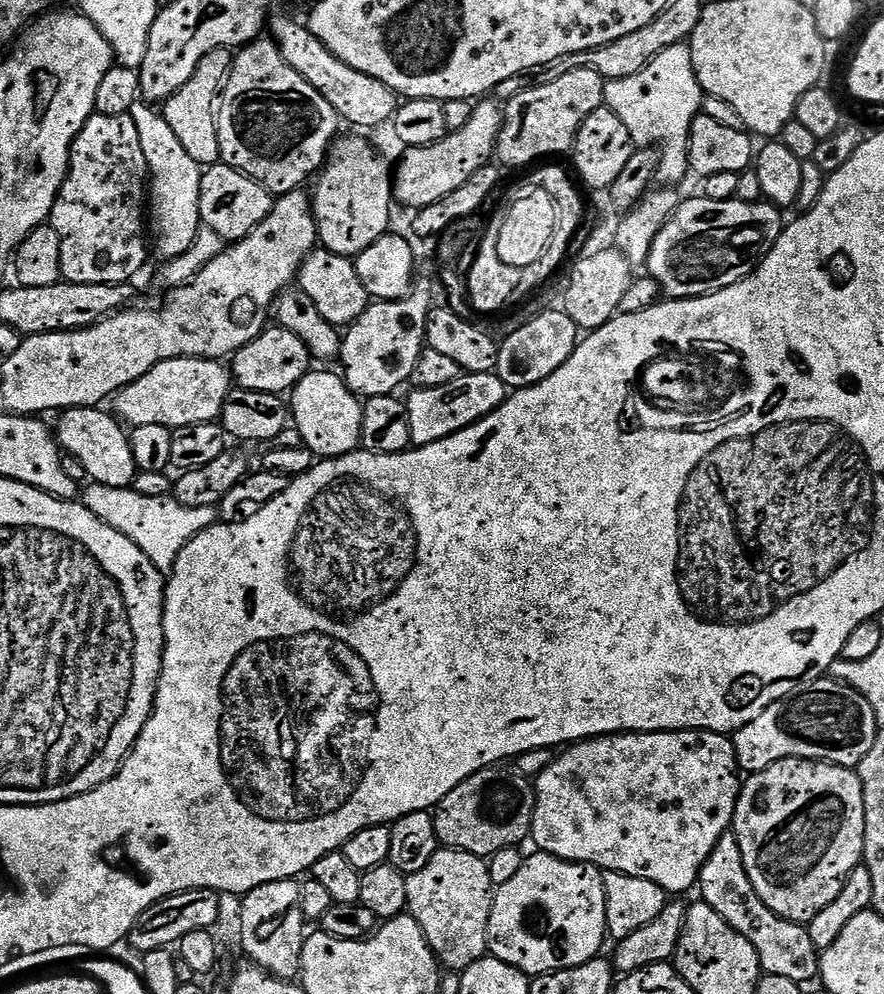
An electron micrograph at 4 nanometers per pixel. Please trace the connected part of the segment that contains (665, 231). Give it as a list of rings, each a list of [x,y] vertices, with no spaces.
[[[697,195],[697,200],[685,199],[675,214],[662,226],[658,238],[648,255],[647,275],[658,282],[661,293],[674,300],[689,300],[691,296],[708,296],[712,292],[722,290],[726,286],[734,286],[742,278],[746,278],[770,254],[774,242],[778,242],[780,233],[786,223],[781,209],[775,204],[734,200],[710,200],[707,196]]]

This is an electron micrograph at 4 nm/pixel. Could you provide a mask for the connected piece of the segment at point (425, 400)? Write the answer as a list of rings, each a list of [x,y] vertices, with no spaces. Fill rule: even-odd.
[[[495,371],[470,372],[462,374],[454,382],[446,382],[446,386],[412,390],[412,393],[406,396],[412,444],[416,446],[433,444],[442,438],[450,438],[466,430],[494,410],[498,410],[498,406],[502,406],[509,395],[509,387]]]

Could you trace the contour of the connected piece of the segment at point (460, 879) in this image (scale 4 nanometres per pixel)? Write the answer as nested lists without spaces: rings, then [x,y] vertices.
[[[441,846],[422,870],[408,876],[407,911],[422,926],[426,942],[445,969],[459,974],[489,955],[488,927],[493,895],[488,860],[457,848]]]

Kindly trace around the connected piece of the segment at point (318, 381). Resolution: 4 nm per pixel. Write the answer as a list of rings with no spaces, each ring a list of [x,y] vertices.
[[[309,370],[290,393],[290,416],[301,432],[303,447],[309,448],[320,458],[355,452],[360,448],[363,403],[356,393],[350,391],[339,371],[316,371]]]

